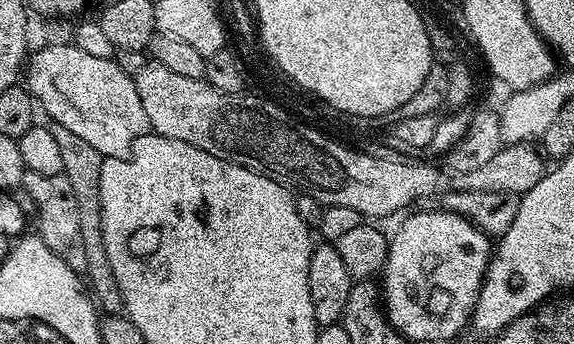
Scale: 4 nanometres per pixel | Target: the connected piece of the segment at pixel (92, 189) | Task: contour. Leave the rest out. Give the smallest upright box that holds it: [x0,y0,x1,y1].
[52,126,123,313]

